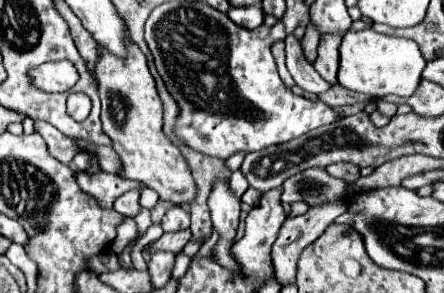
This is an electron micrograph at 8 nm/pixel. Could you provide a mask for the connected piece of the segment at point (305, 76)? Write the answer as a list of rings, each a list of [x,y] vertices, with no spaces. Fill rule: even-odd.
[[[289,34],[285,38],[285,54],[287,54],[287,70],[295,78],[297,86],[301,86],[303,90],[313,92],[313,94],[321,94],[331,88],[331,84],[327,80],[323,80],[313,70],[313,66],[305,60],[303,50],[301,50],[301,40],[297,40],[293,34]]]

